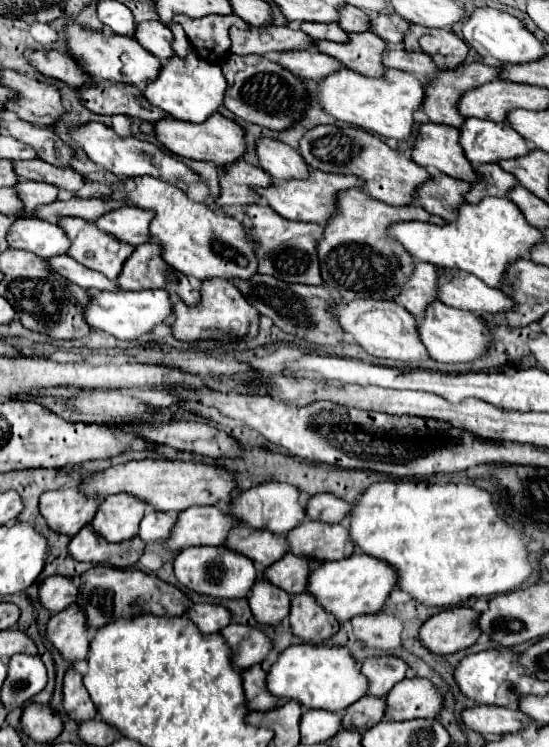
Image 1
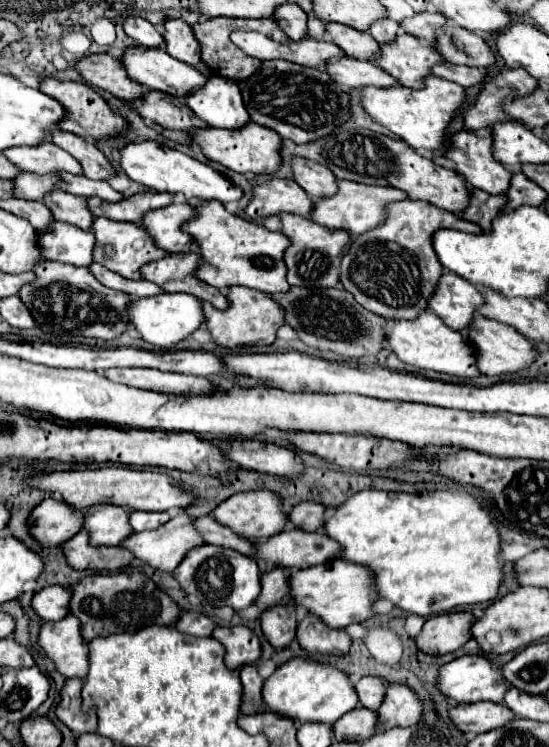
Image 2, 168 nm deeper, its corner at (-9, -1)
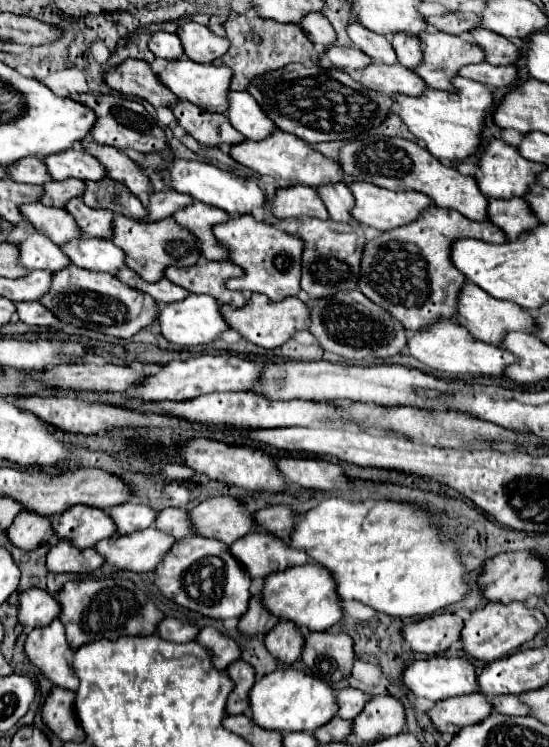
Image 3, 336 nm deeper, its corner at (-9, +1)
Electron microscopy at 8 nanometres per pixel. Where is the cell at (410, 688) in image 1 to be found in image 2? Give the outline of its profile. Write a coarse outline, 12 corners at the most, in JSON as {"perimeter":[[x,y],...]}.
{"perimeter":[[407,685],[387,687],[379,731],[411,727],[423,705]]}

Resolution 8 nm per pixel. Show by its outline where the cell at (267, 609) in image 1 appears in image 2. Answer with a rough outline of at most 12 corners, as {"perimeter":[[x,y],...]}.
{"perimeter":[[295,607],[261,613],[261,629],[275,649],[295,639]]}

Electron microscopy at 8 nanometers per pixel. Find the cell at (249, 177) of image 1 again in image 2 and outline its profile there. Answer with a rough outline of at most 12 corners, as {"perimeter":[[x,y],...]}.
{"perimeter":[[293,179],[253,187],[251,219],[281,213],[307,217],[313,201]]}

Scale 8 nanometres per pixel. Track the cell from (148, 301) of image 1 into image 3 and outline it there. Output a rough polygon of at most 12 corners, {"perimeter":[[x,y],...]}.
{"perimeter":[[207,295],[159,305],[169,343],[205,345],[227,329]]}

